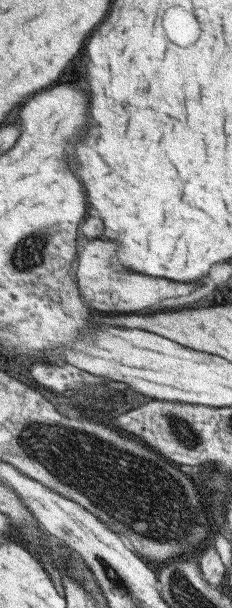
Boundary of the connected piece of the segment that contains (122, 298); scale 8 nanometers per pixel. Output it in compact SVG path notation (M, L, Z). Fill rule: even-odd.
M98 237L91 238L76 252L76 287L80 289L80 297L98 313L118 311L121 313L134 312L136 309L152 307L160 299L188 295L196 283L172 283L166 279L156 279L150 275L128 271L128 267L120 265L116 259L116 243L102 241Z

